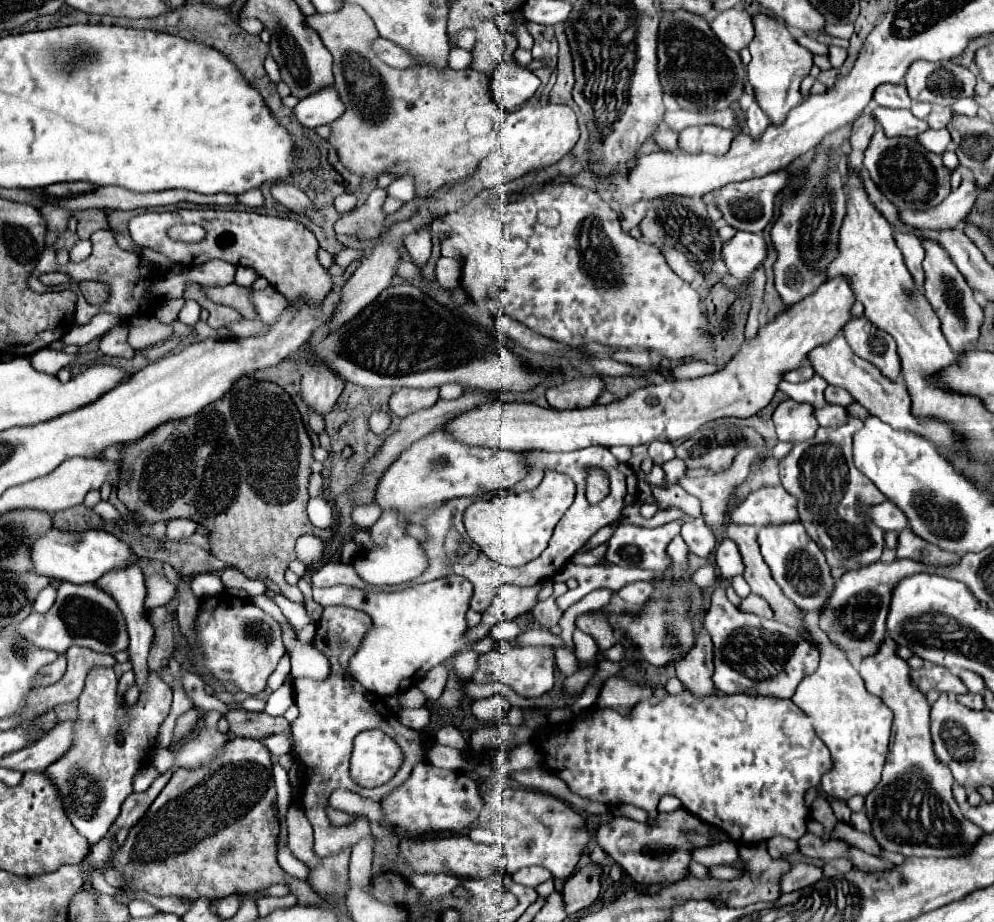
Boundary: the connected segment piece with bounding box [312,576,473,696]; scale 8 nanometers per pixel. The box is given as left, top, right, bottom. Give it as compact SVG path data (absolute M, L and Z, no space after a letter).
M459 576L439 578L439 580L433 580L427 584L411 586L401 592L379 592L379 594L361 592L361 590L342 585L331 588L312 588L313 600L319 602L321 606L337 606L339 604L339 606L349 606L349 608L361 610L371 616L373 626L365 634L357 652L351 656L347 670L365 690L369 690L377 696L393 696L393 694L399 694L399 692L411 688L417 680L421 680L425 676L425 672L429 672L431 668L435 668L443 660L455 656L457 652L461 652L467 646L467 640L463 638L463 634L467 632L466 613L472 594L473 586L465 578L459 578Z

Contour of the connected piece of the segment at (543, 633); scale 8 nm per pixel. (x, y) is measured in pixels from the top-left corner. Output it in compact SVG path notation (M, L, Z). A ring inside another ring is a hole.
M525 619L525 631L519 636L519 642L523 644L543 644L543 646L551 646L551 648L565 648L565 642L561 640L561 636L551 634L549 630L541 630L536 623L532 623L532 619Z

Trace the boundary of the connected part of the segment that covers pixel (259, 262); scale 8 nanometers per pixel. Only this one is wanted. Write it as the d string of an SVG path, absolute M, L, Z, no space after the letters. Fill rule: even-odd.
M175 210L175 212L145 212L133 216L129 220L131 238L139 246L153 248L167 256L175 264L183 264L187 268L201 266L209 260L225 260L235 266L253 268L259 276L267 278L269 284L279 290L287 300L307 298L313 302L321 302L329 290L333 288L331 276L317 262L317 240L315 236L301 224L289 218L267 216L245 210ZM173 224L199 224L207 230L207 238L199 244L183 244L175 242L167 236L167 230Z

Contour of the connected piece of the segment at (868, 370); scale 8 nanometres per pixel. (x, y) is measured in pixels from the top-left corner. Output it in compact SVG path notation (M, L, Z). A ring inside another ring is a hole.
M833 338L831 342L817 346L809 352L809 362L813 366L813 370L825 378L829 384L847 388L861 406L865 406L865 410L871 416L877 416L879 420L887 422L889 426L895 428L903 428L903 430L915 430L917 434L923 434L925 438L929 438L935 446L955 446L959 440L949 432L947 424L935 422L935 418L929 418L925 422L921 422L919 418L915 418L911 414L911 398L903 386L903 382L887 382L883 378L883 374L879 374L879 370L875 370L875 366L871 366L871 362L863 362L861 358L857 358L853 354L853 350L847 346L845 338Z

